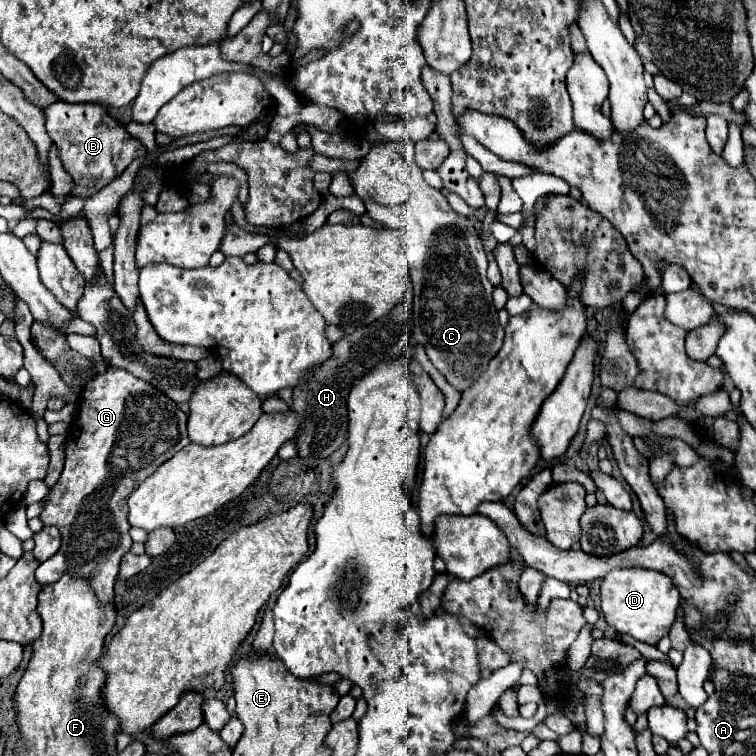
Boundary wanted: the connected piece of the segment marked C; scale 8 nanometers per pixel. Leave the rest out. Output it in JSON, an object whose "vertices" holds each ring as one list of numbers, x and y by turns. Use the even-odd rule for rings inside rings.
{"vertices":[[401,141,375,144,369,155,361,161,359,169,349,173,349,177,355,193,363,199,371,219,381,221,387,229,397,229,403,233,403,249,407,253,409,273,415,289,413,337,425,347,431,363,447,379,447,383,463,393,473,385,473,381,485,371,487,363,501,349,503,327,497,321,497,309,493,307,491,299,493,285,487,281,487,257,471,219,455,213,453,209,441,207,441,203,447,203,447,199,441,191,429,187,423,181,413,155,415,147,401,145]]}

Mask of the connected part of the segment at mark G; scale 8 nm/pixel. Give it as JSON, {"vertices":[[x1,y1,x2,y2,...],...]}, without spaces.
{"vertices":[[109,367,103,375,99,375,83,389,79,411,71,421,67,435,71,439,65,445,65,467,57,485,51,489,41,513,45,525,59,527,63,543,51,559,43,561,37,567,35,577,41,585,47,585,49,581,61,579,61,575,67,571,73,575,83,575,91,579,91,587,95,589,97,597,103,603,109,603,113,601,113,583,119,571,119,561,131,549,127,497,137,489,137,483,145,481,157,471,159,465,163,465,177,451,191,443,187,435,187,415,163,391,149,387,149,383,137,379,135,375,129,375,129,371]]}

